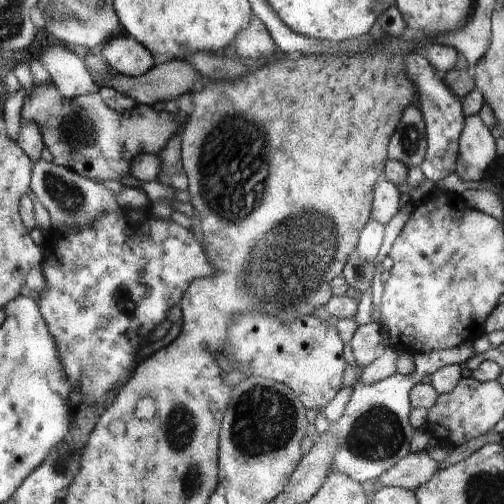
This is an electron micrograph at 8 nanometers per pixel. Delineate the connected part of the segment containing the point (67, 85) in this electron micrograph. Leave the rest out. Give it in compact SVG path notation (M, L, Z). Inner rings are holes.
M47 45L39 58L50 74L49 80L56 85L64 99L74 100L100 89L92 81L84 60L64 45Z

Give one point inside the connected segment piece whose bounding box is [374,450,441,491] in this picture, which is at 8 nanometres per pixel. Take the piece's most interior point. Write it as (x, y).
(414, 469)

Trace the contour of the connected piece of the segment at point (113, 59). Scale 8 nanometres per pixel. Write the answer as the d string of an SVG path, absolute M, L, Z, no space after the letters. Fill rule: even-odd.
M128 34L106 40L97 53L116 73L129 77L142 76L154 66L150 51Z

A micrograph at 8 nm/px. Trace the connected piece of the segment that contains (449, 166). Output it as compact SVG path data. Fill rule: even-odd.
M414 51L408 58L407 76L419 90L418 107L422 111L427 129L427 154L422 160L422 172L434 184L455 172L459 158L459 139L466 124L462 101L447 87L443 80L436 76L422 51Z

